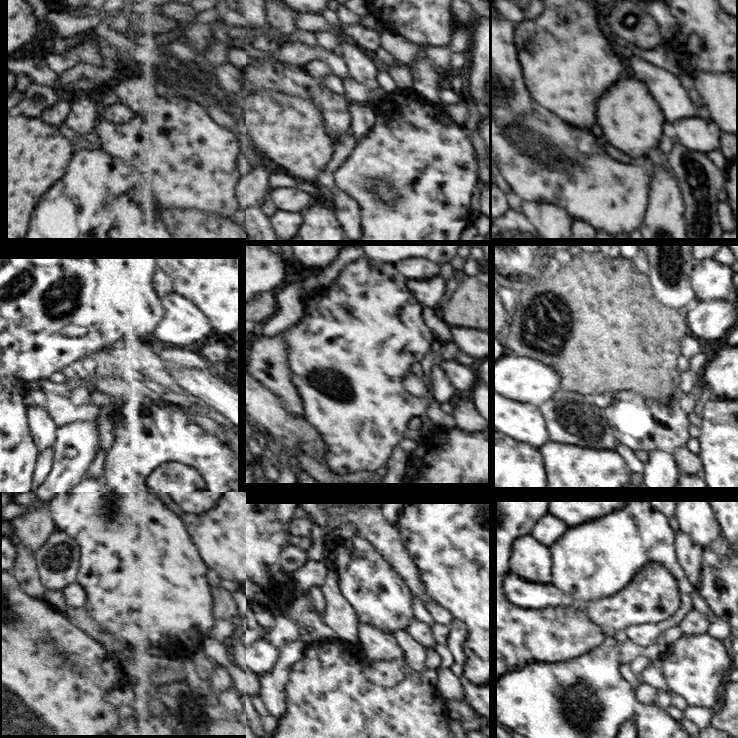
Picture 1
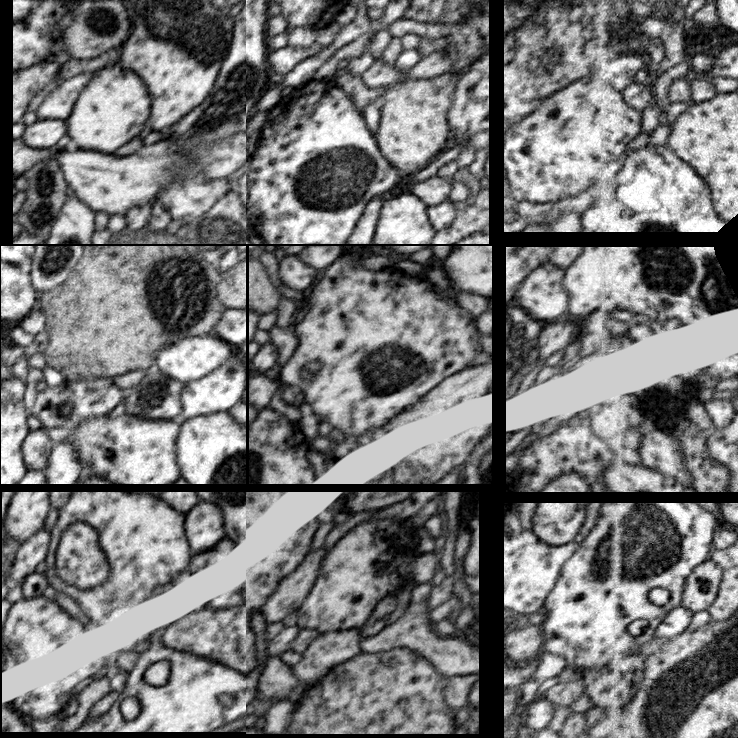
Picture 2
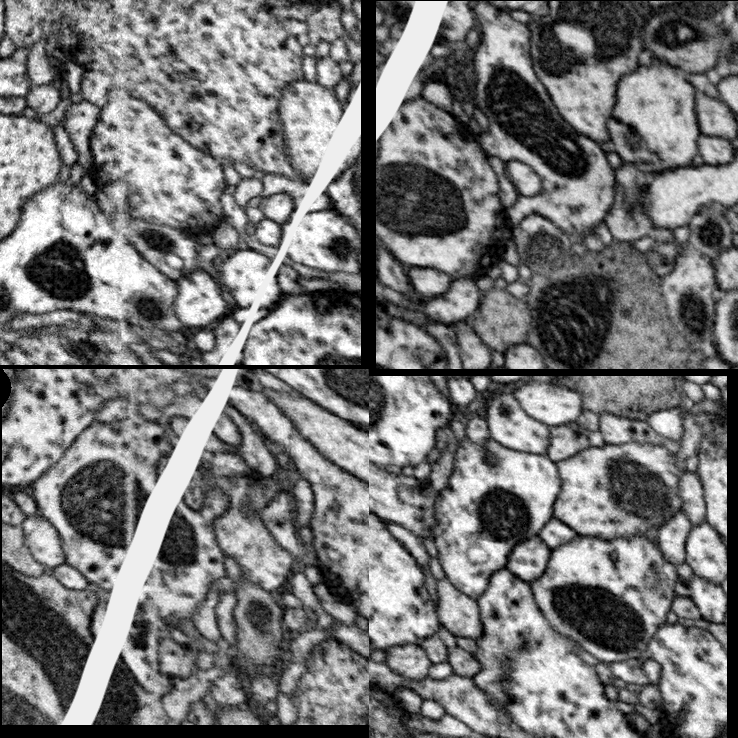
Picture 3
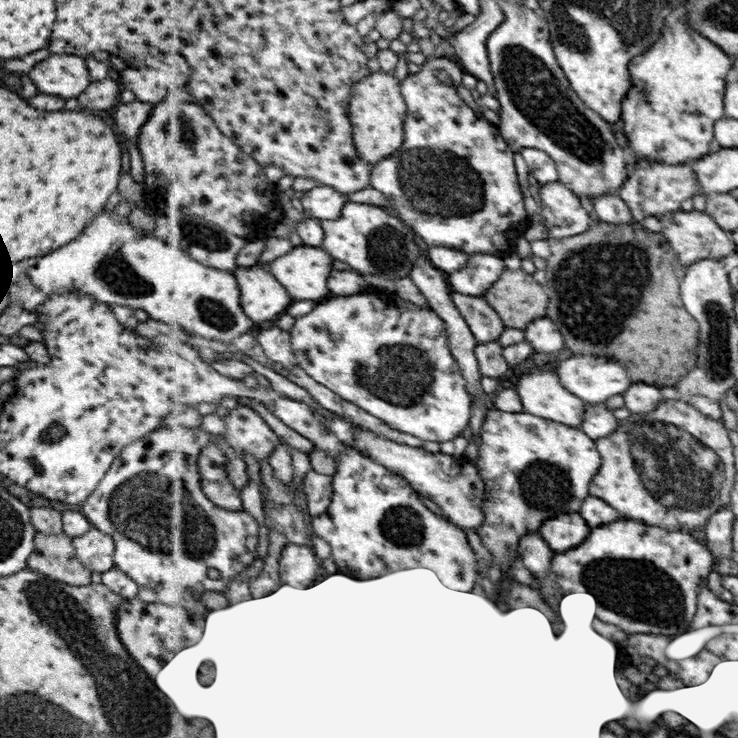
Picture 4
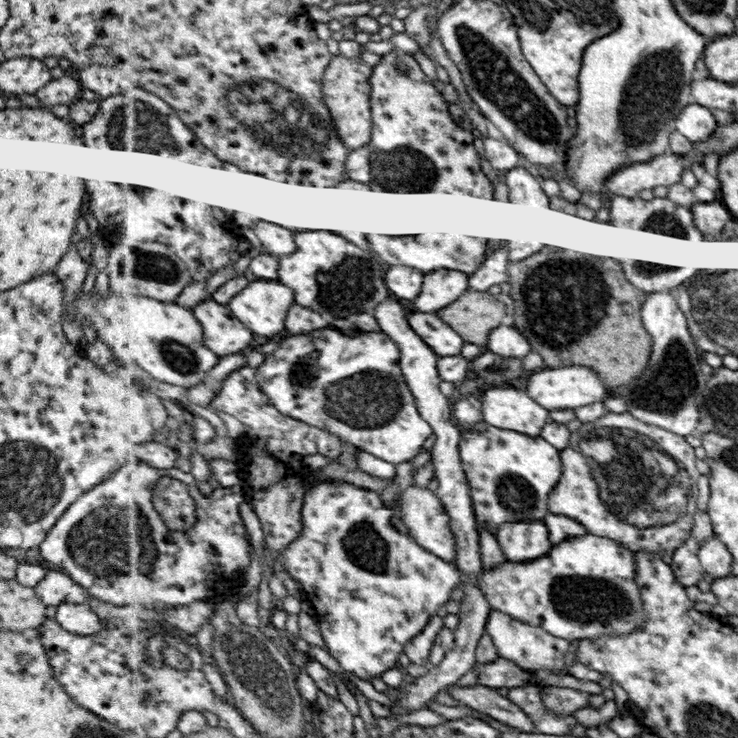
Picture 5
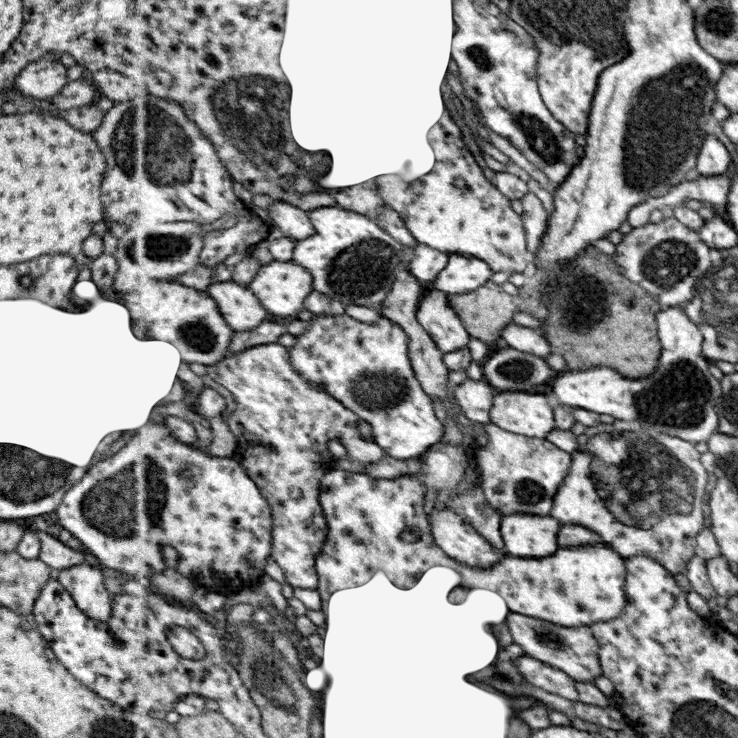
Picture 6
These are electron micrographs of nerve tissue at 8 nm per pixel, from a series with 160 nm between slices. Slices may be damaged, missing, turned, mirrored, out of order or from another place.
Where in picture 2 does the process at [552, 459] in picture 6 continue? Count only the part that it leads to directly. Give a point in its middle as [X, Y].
[259, 475]

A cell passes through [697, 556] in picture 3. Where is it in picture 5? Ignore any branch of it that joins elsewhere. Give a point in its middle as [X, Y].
[717, 559]

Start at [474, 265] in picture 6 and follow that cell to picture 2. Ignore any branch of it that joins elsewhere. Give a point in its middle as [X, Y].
[292, 274]

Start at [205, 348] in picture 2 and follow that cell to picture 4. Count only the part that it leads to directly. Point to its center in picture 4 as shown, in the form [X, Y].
[594, 379]

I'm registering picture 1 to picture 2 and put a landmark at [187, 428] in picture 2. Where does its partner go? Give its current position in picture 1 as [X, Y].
[542, 451]

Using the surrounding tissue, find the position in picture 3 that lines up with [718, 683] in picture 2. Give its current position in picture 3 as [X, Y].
[26, 645]

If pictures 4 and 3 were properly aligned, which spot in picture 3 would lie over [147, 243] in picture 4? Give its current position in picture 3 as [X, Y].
[92, 242]

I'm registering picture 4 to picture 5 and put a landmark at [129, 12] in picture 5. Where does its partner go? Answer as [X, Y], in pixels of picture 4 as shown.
[175, 11]

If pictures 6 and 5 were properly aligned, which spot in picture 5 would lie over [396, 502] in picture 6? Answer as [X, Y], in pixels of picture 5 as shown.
[390, 510]

